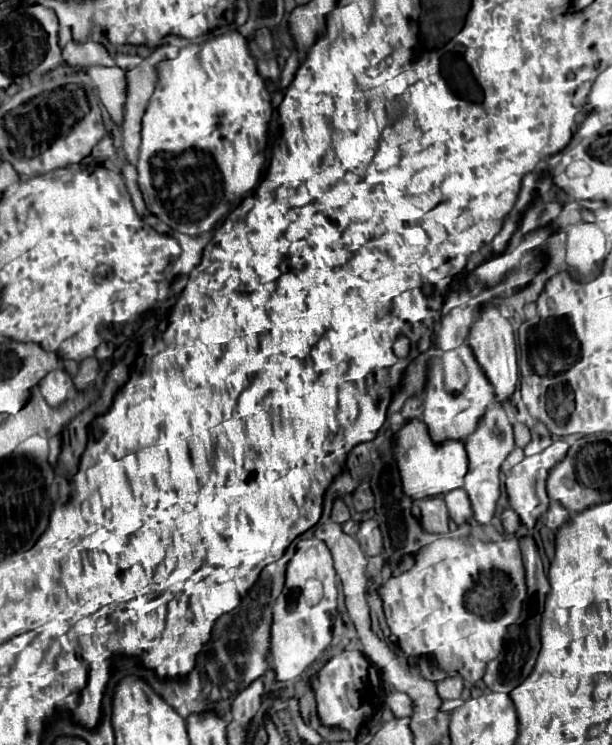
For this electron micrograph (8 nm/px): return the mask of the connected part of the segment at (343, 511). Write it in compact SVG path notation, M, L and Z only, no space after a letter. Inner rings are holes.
M335 499L335 501L333 501L333 513L331 513L331 517L333 517L333 521L337 521L337 523L341 523L341 525L349 519L349 509L347 509L347 505L343 503L343 499Z

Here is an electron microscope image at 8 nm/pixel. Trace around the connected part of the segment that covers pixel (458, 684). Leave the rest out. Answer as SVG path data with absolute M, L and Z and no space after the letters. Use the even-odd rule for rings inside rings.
M447 677L437 683L437 695L441 699L457 699L463 691L463 679L461 677Z

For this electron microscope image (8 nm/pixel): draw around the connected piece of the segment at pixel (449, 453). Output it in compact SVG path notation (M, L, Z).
M409 419L397 433L393 433L391 455L399 467L403 493L413 501L445 495L453 489L463 487L463 477L467 473L467 453L463 441L445 439L443 443L435 443L421 419Z

